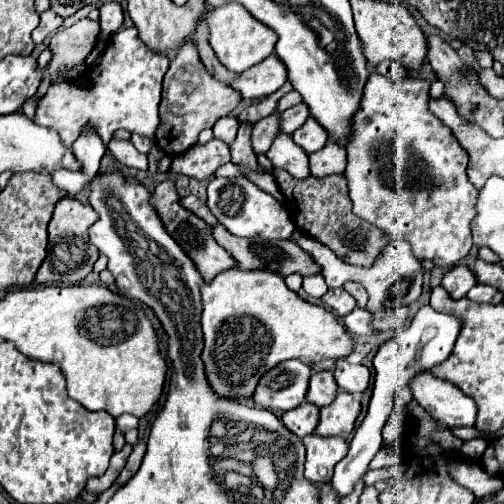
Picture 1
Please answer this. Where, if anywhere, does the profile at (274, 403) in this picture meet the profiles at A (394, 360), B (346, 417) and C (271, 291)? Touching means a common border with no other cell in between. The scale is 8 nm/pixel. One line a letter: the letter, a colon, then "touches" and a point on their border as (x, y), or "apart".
A: apart
B: apart
C: touches (274, 367)

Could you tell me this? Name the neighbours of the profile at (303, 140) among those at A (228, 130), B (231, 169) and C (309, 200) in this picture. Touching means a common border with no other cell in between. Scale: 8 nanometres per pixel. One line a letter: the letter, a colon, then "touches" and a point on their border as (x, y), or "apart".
A: apart
B: apart
C: apart

